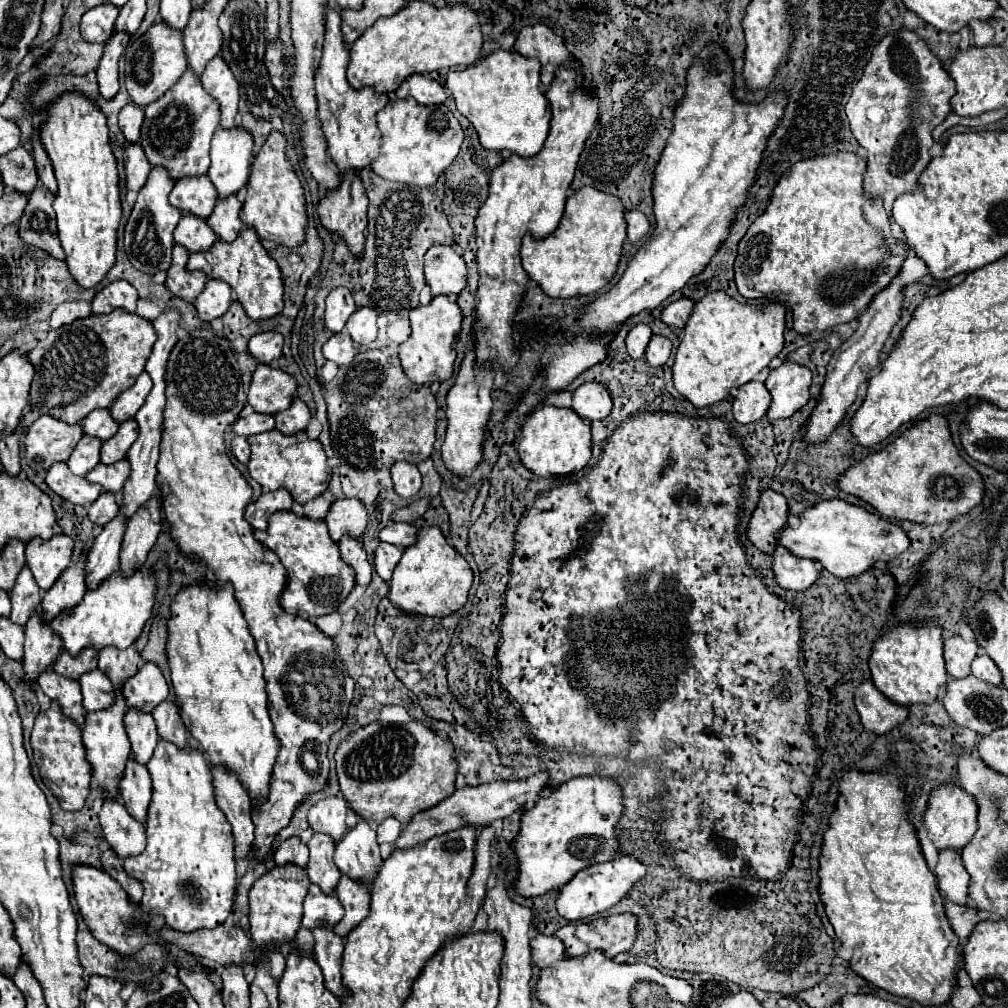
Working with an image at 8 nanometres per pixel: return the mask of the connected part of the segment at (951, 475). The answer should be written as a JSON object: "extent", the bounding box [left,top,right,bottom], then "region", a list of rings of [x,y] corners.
{"extent":[838,414,982,524],"region":[[[930,414],[886,448],[868,454],[838,476],[838,488],[874,506],[882,516],[938,524],[952,522],[982,500],[982,478],[958,456],[946,418]]]}

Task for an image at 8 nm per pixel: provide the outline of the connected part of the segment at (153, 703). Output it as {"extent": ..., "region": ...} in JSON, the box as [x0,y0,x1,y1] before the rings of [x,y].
{"extent":[122,662,170,712],"region":[[[152,662],[144,664],[136,676],[126,680],[122,690],[124,690],[124,700],[128,702],[128,708],[140,710],[140,712],[152,712],[170,694],[160,668],[154,666]]]}

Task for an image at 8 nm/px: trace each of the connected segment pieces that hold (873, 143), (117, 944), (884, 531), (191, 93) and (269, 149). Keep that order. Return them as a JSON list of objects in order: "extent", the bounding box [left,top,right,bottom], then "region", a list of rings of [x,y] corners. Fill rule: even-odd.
[{"extent":[846,30,952,194],"region":[[[900,30],[900,34],[888,34],[876,46],[864,76],[846,104],[852,134],[868,152],[864,178],[868,194],[902,194],[918,186],[918,176],[930,162],[932,130],[948,116],[952,94],[952,78],[914,32]]]},{"extent":[72,848,160,955],"region":[[[108,848],[106,852],[102,852],[100,856],[100,862],[102,862],[102,868],[104,870],[98,870],[94,866],[84,866],[84,864],[78,864],[72,868],[72,886],[74,886],[74,896],[76,896],[76,902],[78,902],[78,908],[80,908],[80,914],[88,926],[88,930],[92,932],[92,936],[96,940],[100,940],[102,944],[110,946],[112,950],[124,955],[133,955],[142,949],[150,942],[156,942],[160,944],[158,936],[152,934],[150,930],[134,930],[128,926],[130,920],[138,920],[136,912],[140,912],[140,898],[142,898],[142,884],[134,878],[130,878],[124,868],[122,868],[122,860],[116,858],[116,854]]]},{"extent":[776,500,910,578],"region":[[[822,500],[812,508],[806,508],[798,518],[798,528],[786,526],[776,532],[778,544],[782,544],[800,558],[820,562],[830,574],[838,578],[858,576],[864,570],[872,568],[874,562],[888,562],[910,546],[910,540],[900,526],[880,518],[878,514],[866,512],[862,506],[854,506],[844,500]]]},{"extent":[140,70,218,182],"region":[[[186,70],[162,98],[144,108],[140,146],[144,148],[150,166],[168,170],[174,182],[186,176],[202,176],[208,172],[210,140],[218,124],[218,102],[202,88],[202,82],[192,74],[192,70]]]},{"extent":[240,130,306,246],"region":[[[272,130],[264,146],[256,152],[250,166],[248,194],[240,212],[240,220],[254,228],[260,238],[272,240],[274,244],[298,246],[306,236],[306,200],[300,180],[294,174],[294,168],[286,156],[286,138]]]}]

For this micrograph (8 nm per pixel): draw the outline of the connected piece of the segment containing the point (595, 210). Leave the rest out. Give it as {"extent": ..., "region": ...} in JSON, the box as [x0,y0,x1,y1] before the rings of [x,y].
{"extent":[520,186,626,298],"region":[[[584,186],[568,196],[564,216],[552,234],[540,238],[538,242],[532,242],[530,234],[522,238],[520,258],[528,278],[542,286],[544,294],[550,298],[594,294],[616,274],[624,240],[626,220],[622,202],[612,194]]]}

